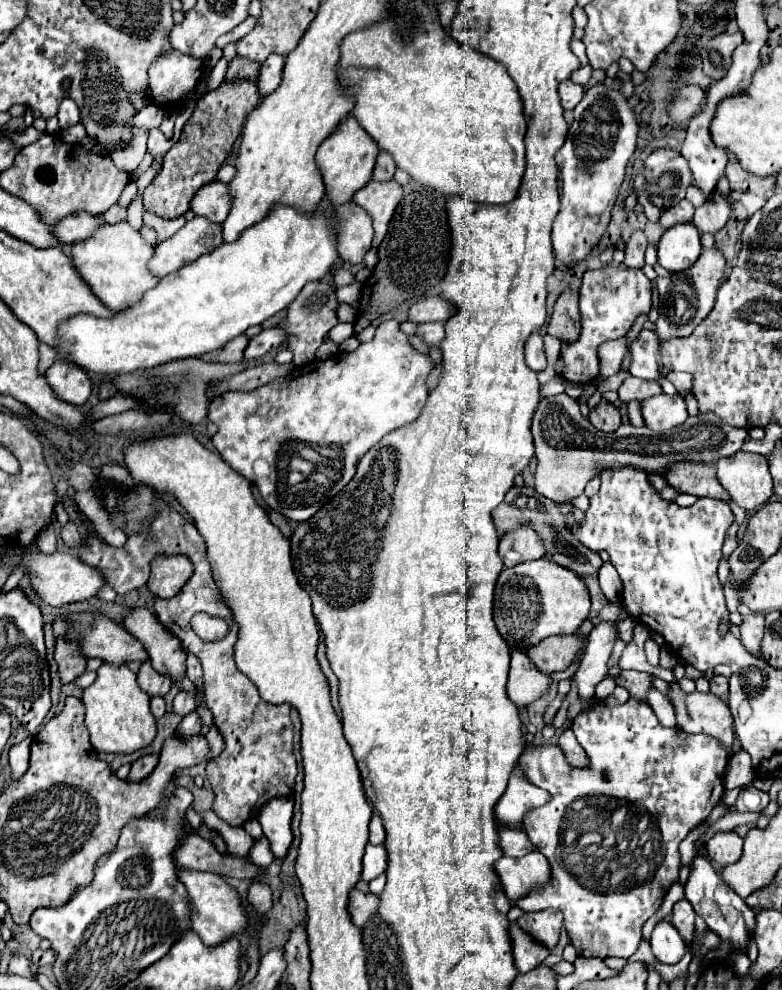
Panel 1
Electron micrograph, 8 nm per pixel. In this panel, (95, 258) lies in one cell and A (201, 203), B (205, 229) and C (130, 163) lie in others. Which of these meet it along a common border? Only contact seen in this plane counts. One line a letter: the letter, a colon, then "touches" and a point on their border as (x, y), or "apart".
A: apart
B: touches (149, 267)
C: apart

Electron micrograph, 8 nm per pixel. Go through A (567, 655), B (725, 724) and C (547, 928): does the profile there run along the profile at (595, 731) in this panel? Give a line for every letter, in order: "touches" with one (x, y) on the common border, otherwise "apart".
A: apart
B: touches (707, 736)
C: touches (549, 908)

